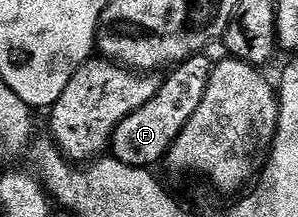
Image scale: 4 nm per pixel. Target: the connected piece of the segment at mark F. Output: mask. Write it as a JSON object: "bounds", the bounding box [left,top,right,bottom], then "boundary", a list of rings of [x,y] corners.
{"bounds":[109,55,212,169],"boundary":[[[206,55],[190,57],[182,64],[173,66],[168,73],[170,78],[167,76],[163,80],[162,86],[158,88],[158,94],[148,103],[144,103],[144,107],[140,107],[140,111],[132,111],[132,115],[128,115],[128,119],[124,119],[116,127],[109,147],[112,156],[120,163],[128,163],[132,167],[140,167],[141,169],[154,167],[157,161],[161,162],[174,145],[180,131],[184,131],[188,119],[192,119],[192,115],[196,115],[196,107],[200,107],[200,99],[204,99],[204,91],[208,87],[211,68],[212,61],[209,61]]]}

